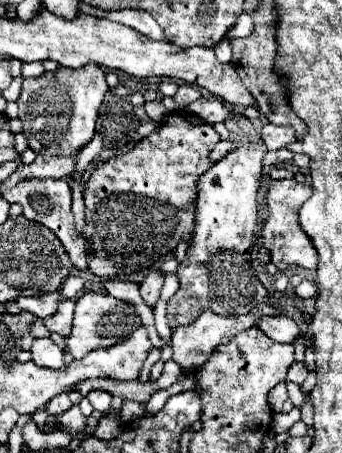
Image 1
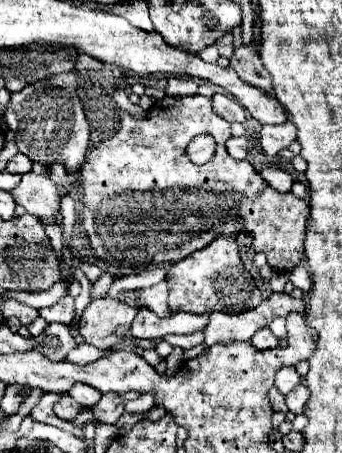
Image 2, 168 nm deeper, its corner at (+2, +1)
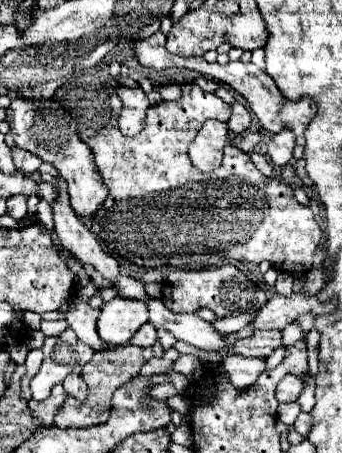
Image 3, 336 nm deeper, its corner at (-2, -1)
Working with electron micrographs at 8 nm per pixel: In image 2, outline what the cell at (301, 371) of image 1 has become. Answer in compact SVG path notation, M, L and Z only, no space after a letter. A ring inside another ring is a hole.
M282 367L276 375L276 387L284 395L288 395L298 383L300 383L300 375L296 373L294 367Z

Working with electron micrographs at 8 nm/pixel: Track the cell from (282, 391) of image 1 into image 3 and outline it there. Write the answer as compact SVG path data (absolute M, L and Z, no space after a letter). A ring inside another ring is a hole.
M280 403L280 407L278 407L278 419L288 427L294 425L298 413L300 413L300 405L298 403Z

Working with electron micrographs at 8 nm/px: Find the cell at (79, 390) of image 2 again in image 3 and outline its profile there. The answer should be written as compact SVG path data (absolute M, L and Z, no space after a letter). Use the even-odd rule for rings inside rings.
M68 375L64 379L64 389L66 389L68 395L76 397L78 401L86 399L86 395L88 395L88 387L86 387L86 383L84 383L84 379L80 375Z

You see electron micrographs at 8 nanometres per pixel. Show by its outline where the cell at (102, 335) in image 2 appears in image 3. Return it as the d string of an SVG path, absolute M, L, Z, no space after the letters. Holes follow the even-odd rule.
M114 297L100 311L98 333L108 345L122 345L128 343L144 323L148 323L146 301Z

